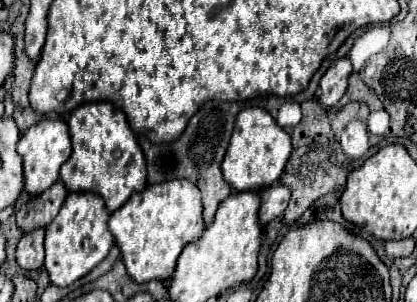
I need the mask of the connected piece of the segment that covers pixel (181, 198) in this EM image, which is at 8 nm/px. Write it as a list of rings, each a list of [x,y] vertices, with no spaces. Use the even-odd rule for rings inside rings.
[[[187,179],[149,185],[145,191],[135,193],[121,209],[113,211],[107,227],[115,237],[115,245],[119,247],[125,269],[133,281],[165,281],[173,275],[183,247],[197,241],[205,231],[201,217],[201,193],[195,183]]]

